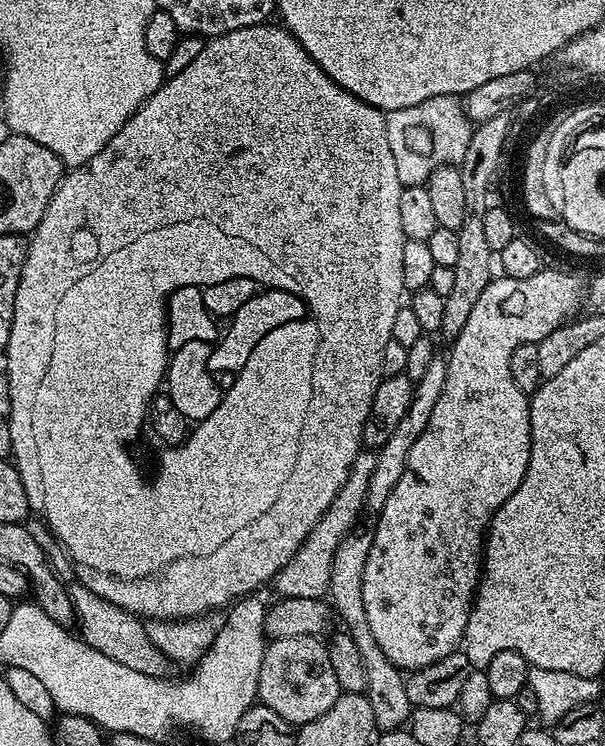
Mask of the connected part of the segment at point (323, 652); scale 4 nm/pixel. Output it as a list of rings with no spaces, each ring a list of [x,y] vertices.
[[[283,636],[272,640],[264,650],[256,691],[259,703],[274,710],[274,714],[282,714],[293,726],[326,714],[342,695],[325,641],[314,636]]]

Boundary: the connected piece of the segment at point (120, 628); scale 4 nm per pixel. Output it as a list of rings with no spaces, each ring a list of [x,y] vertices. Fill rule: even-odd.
[[[73,583],[68,588],[68,597],[72,600],[72,608],[76,611],[75,623],[80,624],[78,635],[84,643],[94,650],[106,654],[106,658],[114,658],[114,662],[122,662],[122,666],[130,666],[130,670],[138,670],[147,676],[167,677],[170,660],[159,652],[148,640],[148,629],[131,612],[116,607],[92,593],[84,584]]]

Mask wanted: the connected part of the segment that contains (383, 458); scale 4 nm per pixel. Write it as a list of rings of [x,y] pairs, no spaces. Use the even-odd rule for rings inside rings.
[[[438,354],[430,362],[426,374],[422,374],[422,378],[415,381],[410,410],[406,410],[406,415],[403,416],[402,422],[398,422],[394,434],[390,434],[388,441],[376,452],[374,474],[370,474],[370,486],[364,499],[369,513],[372,511],[372,514],[379,514],[383,510],[386,498],[394,490],[394,486],[398,486],[398,478],[402,478],[402,474],[408,469],[410,450],[414,446],[414,442],[418,442],[418,438],[426,430],[430,414],[442,394],[442,386],[446,382],[447,373],[448,361],[443,355]]]

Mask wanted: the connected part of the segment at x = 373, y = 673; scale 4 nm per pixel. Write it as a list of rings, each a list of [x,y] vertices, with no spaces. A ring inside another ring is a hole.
[[[346,534],[338,550],[334,550],[327,595],[332,596],[331,607],[340,614],[340,620],[345,624],[341,625],[348,635],[354,638],[354,646],[358,646],[358,655],[362,658],[362,666],[366,672],[366,695],[374,710],[377,729],[400,730],[409,723],[412,703],[406,698],[406,686],[401,669],[392,664],[390,658],[386,658],[386,654],[382,654],[382,646],[378,646],[374,634],[370,634],[370,622],[366,622],[366,606],[362,598],[362,582],[372,538],[368,534],[352,535],[356,534]]]

